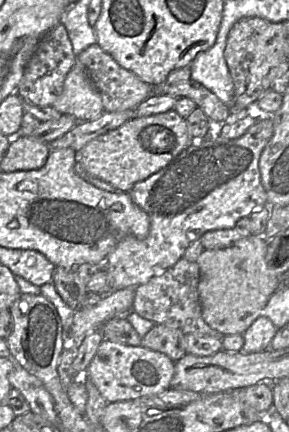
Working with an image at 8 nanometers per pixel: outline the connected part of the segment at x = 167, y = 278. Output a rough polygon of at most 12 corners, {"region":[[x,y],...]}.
{"region":[[181,258],[135,287],[132,311],[222,339],[202,317],[200,269]]}

